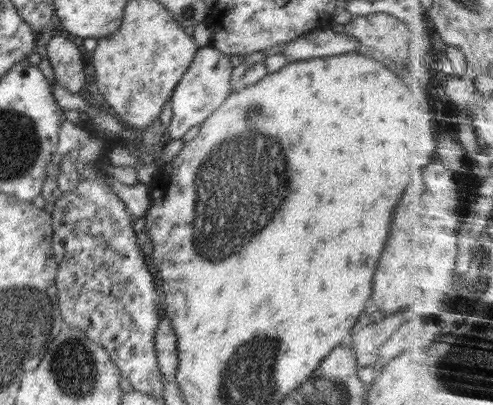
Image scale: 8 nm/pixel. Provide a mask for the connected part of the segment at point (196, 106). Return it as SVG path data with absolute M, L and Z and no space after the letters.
M212 44L199 47L194 55L192 64L184 76L176 83L175 89L169 98L172 108L172 120L166 129L166 141L181 139L190 128L201 125L224 102L225 98L234 90L230 85L232 76L230 56L221 53Z

